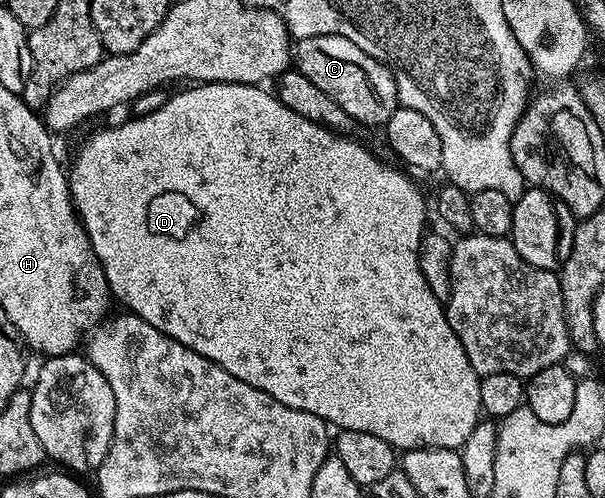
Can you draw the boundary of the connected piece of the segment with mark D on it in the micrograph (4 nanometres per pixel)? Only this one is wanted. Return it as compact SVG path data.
M198 83L187 87L190 87L187 91L176 93L174 91L169 96L167 103L161 105L156 112L148 113L146 116L130 117L127 123L122 123L119 127L106 127L103 131L88 136L83 141L82 148L75 153L74 164L68 167L70 196L74 202L74 209L78 212L79 219L82 220L82 228L86 230L96 257L102 263L113 298L117 302L119 299L126 306L123 308L129 314L139 315L144 321L148 321L148 325L160 329L160 333L180 341L180 345L208 357L208 361L216 361L216 365L220 365L220 369L228 369L228 373L232 373L232 377L240 377L240 381L248 381L248 385L276 397L276 401L280 401L280 405L288 405L292 409L300 409L304 413L318 415L328 425L334 426L335 423L335 428L343 431L372 433L372 437L380 437L380 441L388 441L388 445L402 451L411 451L414 447L461 449L483 414L480 405L480 376L476 373L476 369L472 369L472 361L468 361L468 353L464 353L464 345L460 345L460 337L456 337L456 333L452 333L452 325L448 325L443 300L438 299L436 293L432 293L432 289L428 289L428 281L424 281L424 273L420 273L418 246L422 244L423 234L427 230L427 196L426 199L422 196L421 189L409 179L411 176L401 166L377 159L364 144L350 139L354 137L349 134L330 131L316 121L308 121L308 117L300 117L300 113L292 113L292 109L288 109L288 105L281 103L277 94L270 92L269 95L265 91L267 89L265 86L252 83Z

